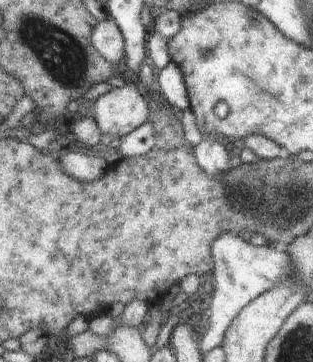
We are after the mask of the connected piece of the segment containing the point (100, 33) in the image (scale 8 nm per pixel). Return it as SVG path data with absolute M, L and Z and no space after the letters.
M110 17L95 25L91 34L91 43L95 51L111 64L124 58L124 37Z

